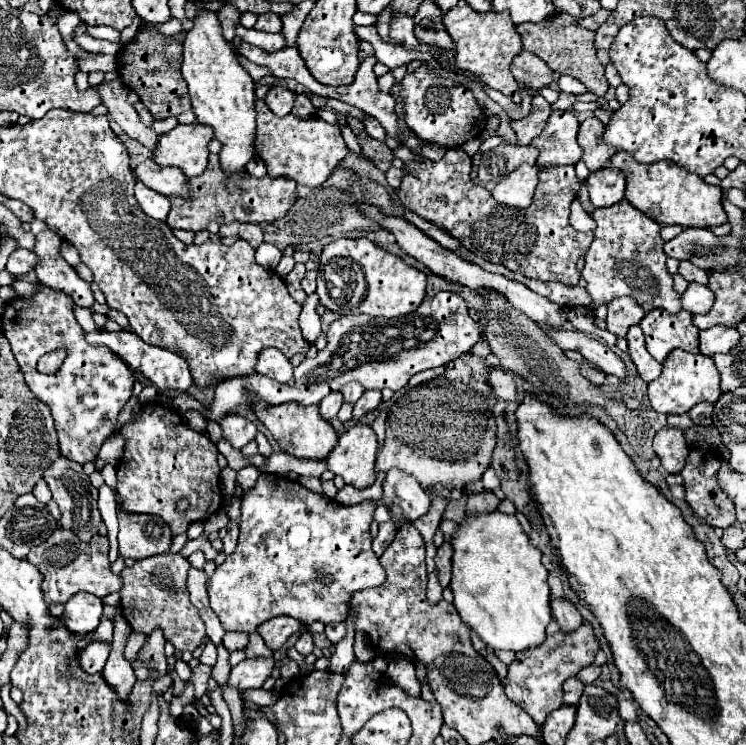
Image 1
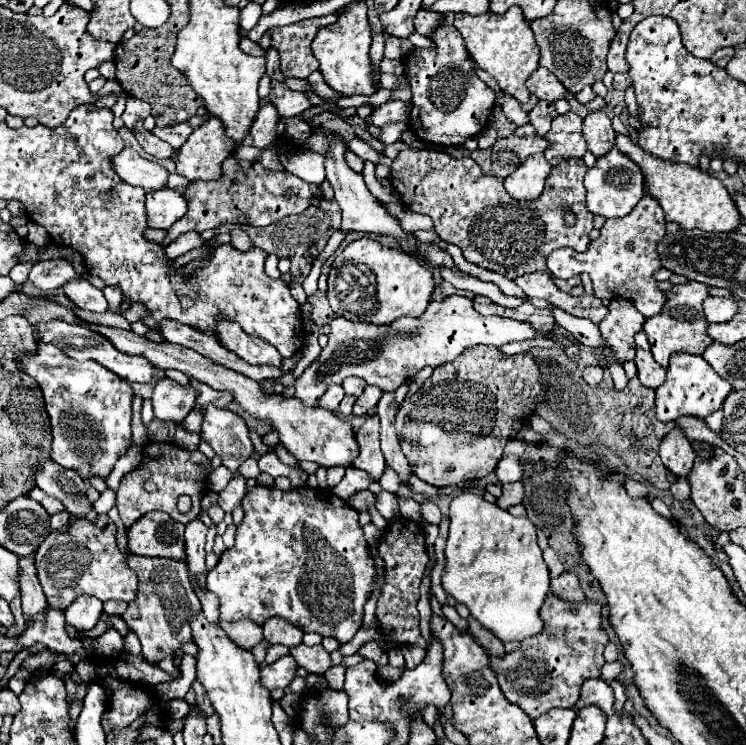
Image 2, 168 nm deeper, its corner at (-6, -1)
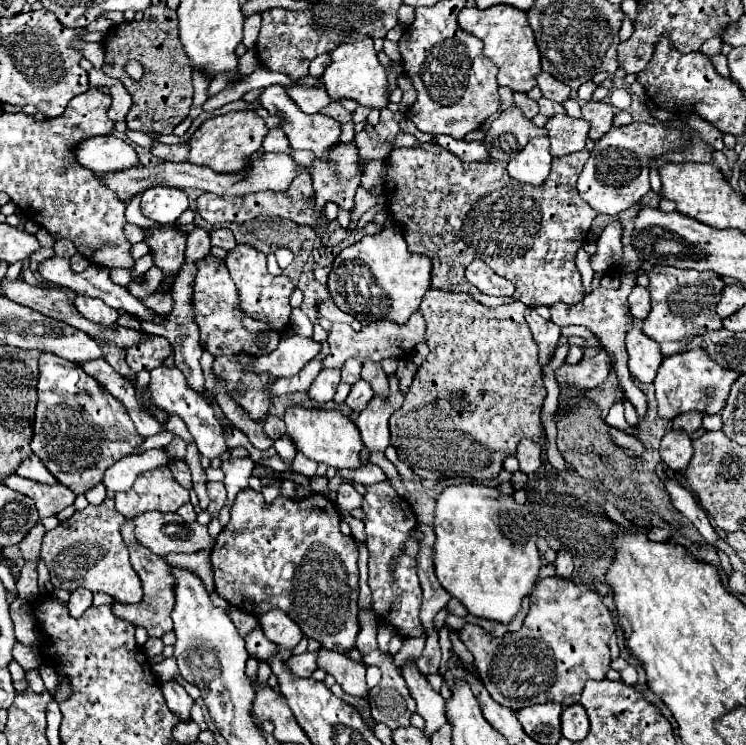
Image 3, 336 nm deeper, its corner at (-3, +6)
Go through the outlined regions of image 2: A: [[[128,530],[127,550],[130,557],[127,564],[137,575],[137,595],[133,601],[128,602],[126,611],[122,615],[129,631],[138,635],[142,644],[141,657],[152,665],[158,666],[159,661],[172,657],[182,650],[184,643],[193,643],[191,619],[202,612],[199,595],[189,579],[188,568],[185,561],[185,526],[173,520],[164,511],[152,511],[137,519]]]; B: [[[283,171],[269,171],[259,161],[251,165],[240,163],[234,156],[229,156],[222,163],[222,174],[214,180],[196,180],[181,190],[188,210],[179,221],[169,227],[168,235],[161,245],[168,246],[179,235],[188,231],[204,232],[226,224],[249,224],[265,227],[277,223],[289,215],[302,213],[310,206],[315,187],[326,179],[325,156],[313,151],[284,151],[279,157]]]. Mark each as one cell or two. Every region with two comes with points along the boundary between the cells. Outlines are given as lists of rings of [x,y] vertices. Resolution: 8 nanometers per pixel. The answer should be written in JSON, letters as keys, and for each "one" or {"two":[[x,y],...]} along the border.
{"A":{"two":[[130,554],[157,557],[184,560]]},"B":{"two":[[284,170],[287,169],[299,176],[312,188]]}}

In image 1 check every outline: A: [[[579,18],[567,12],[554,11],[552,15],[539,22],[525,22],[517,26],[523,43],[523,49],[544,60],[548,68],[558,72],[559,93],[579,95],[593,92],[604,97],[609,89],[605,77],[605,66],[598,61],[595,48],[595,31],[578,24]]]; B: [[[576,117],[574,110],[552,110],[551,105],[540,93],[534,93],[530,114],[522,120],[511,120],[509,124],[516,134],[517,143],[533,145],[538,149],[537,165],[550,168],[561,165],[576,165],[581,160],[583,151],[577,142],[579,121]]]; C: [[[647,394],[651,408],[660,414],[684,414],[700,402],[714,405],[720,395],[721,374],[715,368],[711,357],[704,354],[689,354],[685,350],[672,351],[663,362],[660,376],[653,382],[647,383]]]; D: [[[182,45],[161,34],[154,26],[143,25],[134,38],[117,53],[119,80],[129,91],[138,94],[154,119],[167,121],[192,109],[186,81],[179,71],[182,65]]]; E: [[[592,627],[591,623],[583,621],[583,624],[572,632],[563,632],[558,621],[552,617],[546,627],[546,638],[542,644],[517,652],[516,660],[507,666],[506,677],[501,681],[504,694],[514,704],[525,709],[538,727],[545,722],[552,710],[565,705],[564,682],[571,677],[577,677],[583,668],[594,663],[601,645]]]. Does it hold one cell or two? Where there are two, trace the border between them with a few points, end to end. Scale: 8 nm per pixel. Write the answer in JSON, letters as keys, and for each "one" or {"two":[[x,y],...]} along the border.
{"A":{"two":[[561,75],[574,77],[588,91]]},"B":{"two":[[552,110],[547,117],[545,125],[531,144]]},"C":"one","D":"one","E":"one"}

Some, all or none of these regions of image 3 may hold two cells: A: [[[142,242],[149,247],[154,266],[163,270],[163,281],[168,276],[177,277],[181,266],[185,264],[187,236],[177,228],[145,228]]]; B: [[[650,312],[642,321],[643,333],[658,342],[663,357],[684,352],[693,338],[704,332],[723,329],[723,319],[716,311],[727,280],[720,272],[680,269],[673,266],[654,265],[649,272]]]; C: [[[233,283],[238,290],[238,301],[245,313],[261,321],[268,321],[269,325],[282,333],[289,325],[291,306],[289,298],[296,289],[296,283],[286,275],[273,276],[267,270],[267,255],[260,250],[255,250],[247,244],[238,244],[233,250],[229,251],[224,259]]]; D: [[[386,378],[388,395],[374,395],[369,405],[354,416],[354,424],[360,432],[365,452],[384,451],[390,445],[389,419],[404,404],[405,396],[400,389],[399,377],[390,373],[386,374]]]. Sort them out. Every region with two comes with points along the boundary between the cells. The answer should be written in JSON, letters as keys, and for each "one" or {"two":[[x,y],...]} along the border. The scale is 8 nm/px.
{"A":"one","B":"one","C":"one","D":"one"}

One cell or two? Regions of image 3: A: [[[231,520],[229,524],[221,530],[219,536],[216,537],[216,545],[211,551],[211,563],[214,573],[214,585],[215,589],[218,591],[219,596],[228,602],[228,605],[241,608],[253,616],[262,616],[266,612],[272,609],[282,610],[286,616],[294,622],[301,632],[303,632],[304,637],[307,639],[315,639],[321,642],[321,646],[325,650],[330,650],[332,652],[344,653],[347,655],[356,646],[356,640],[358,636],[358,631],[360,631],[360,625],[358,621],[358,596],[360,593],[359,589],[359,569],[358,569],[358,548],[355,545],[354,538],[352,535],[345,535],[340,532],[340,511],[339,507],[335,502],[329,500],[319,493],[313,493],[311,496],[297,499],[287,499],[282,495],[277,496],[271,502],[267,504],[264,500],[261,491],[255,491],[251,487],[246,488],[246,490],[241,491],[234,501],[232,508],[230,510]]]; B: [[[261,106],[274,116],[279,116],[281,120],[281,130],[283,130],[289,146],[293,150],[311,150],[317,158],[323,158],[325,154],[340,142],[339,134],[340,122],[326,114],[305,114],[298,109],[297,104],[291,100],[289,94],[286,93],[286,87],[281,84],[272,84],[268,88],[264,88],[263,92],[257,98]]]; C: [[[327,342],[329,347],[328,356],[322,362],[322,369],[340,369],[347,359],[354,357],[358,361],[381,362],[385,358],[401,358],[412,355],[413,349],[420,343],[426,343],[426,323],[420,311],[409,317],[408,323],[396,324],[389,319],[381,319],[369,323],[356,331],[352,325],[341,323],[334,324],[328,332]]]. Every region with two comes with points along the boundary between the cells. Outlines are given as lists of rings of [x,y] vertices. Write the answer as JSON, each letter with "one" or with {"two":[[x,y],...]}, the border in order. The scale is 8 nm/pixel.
{"A":"one","B":"one","C":"one"}

